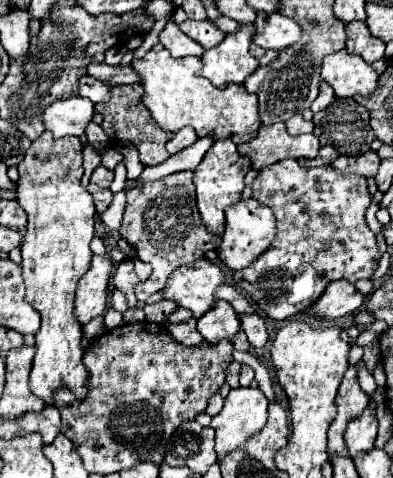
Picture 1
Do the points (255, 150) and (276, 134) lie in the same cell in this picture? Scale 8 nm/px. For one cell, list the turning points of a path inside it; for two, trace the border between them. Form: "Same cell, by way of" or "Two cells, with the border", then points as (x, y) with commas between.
Same cell, by way of (267, 140)

